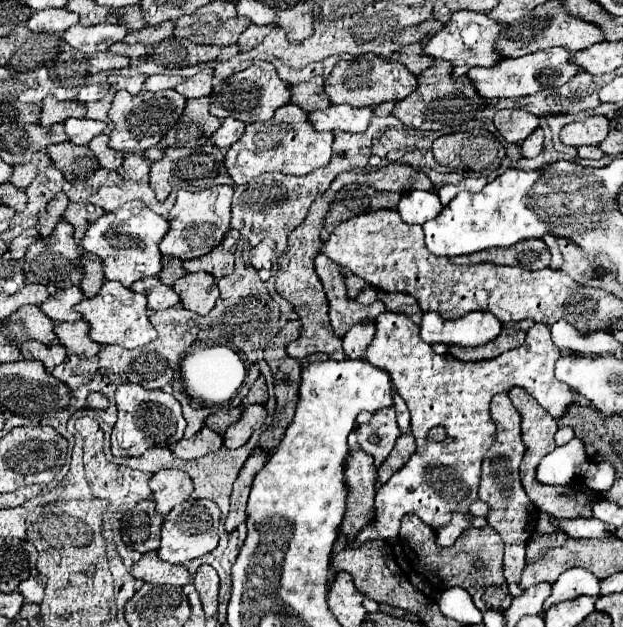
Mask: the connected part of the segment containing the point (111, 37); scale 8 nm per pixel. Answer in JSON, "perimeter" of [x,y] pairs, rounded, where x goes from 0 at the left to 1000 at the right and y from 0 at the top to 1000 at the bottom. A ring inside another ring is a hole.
{"perimeter":[[[159,37],[159,40],[117,40],[111,43],[101,59],[104,65],[133,85],[159,85],[159,81],[175,81],[181,69],[191,69],[207,46],[194,37]]]}

